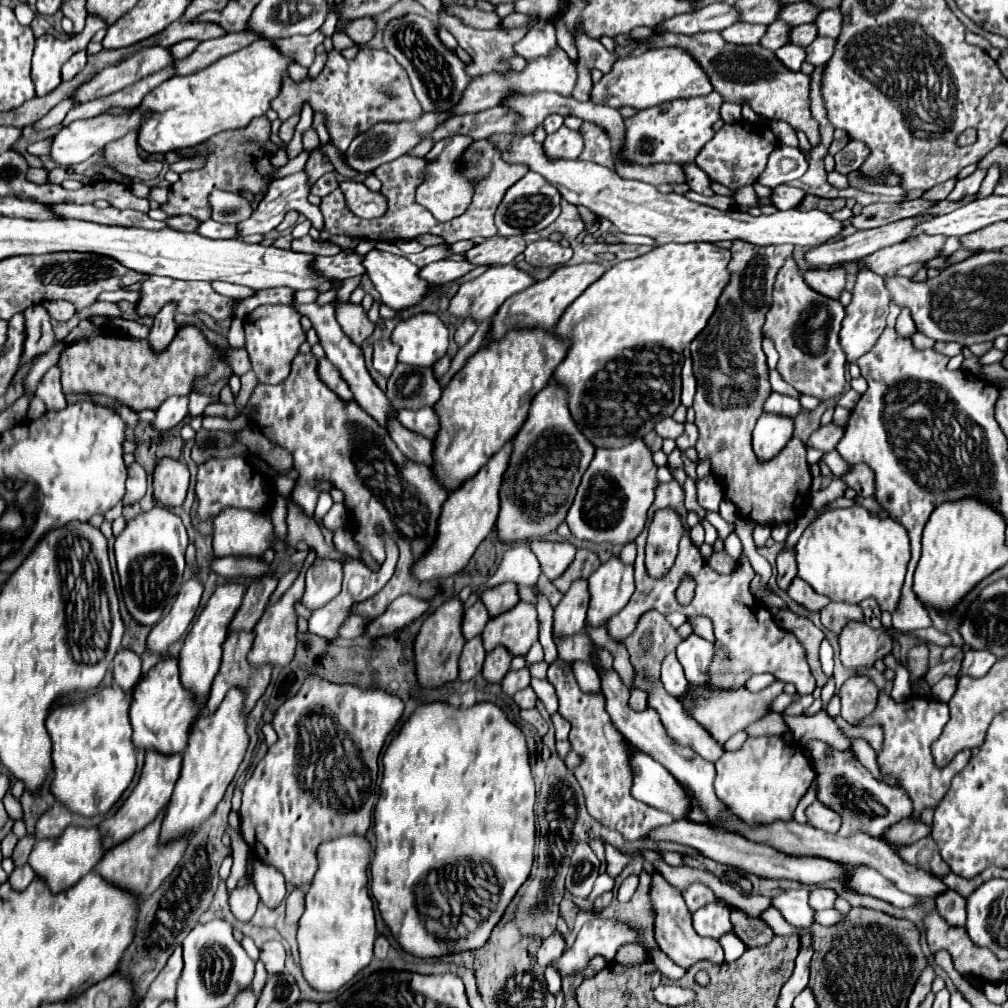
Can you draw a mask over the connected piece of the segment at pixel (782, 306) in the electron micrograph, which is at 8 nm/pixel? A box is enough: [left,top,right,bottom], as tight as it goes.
[764,259,846,399]

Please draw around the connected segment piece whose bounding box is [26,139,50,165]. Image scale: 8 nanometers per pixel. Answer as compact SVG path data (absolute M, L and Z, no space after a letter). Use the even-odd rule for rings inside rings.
M42 139L42 141L38 141L38 143L32 143L28 145L28 149L26 149L28 153L32 153L32 155L36 155L36 157L40 157L42 159L42 163L46 163L48 165L48 153L50 153L50 139Z

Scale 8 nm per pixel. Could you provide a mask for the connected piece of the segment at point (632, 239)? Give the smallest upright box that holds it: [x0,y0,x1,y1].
[615,233,657,246]

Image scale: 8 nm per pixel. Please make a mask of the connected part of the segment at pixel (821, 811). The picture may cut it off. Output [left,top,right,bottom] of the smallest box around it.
[806,801,842,833]

